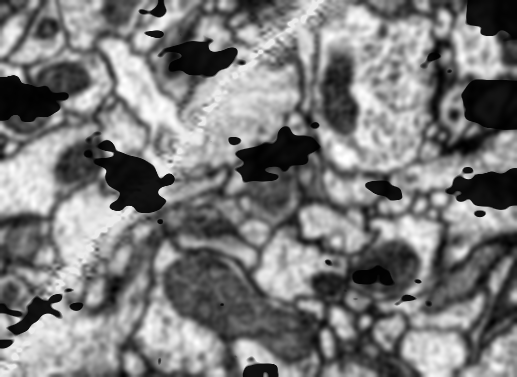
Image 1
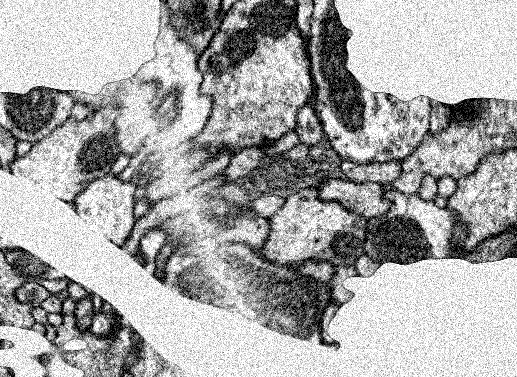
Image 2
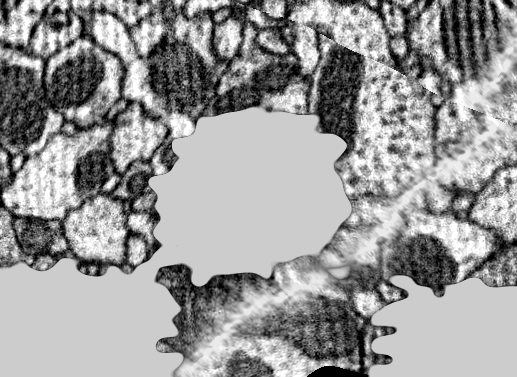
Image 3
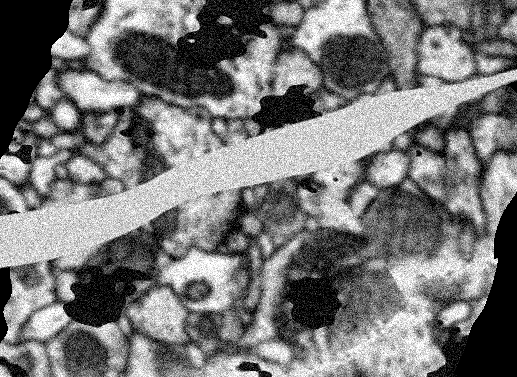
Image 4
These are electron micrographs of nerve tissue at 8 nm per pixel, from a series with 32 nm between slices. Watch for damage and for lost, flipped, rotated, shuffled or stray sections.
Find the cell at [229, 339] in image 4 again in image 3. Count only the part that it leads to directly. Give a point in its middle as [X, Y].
[145, 203]

